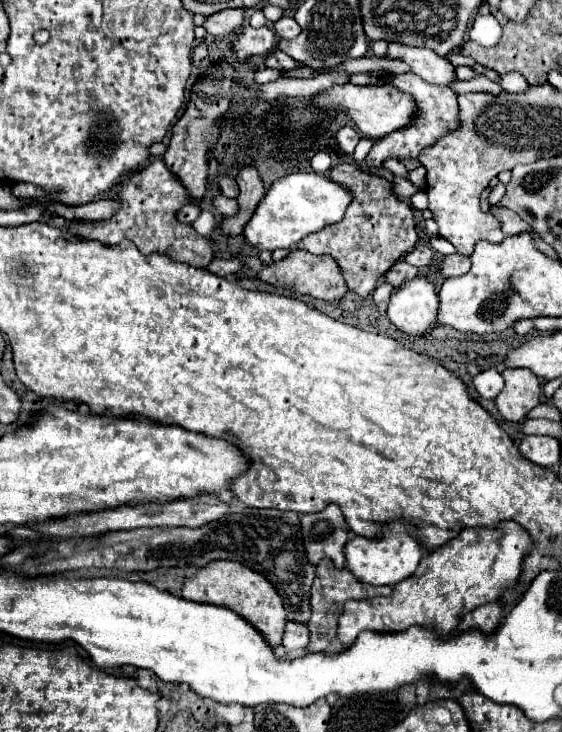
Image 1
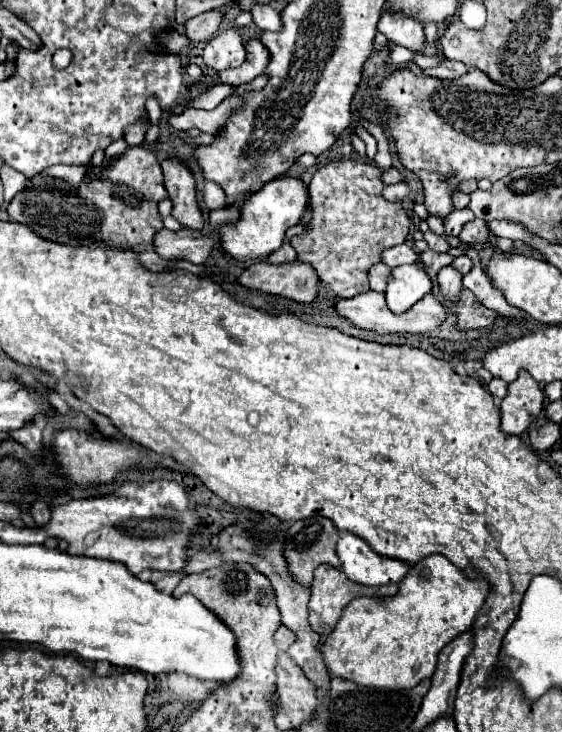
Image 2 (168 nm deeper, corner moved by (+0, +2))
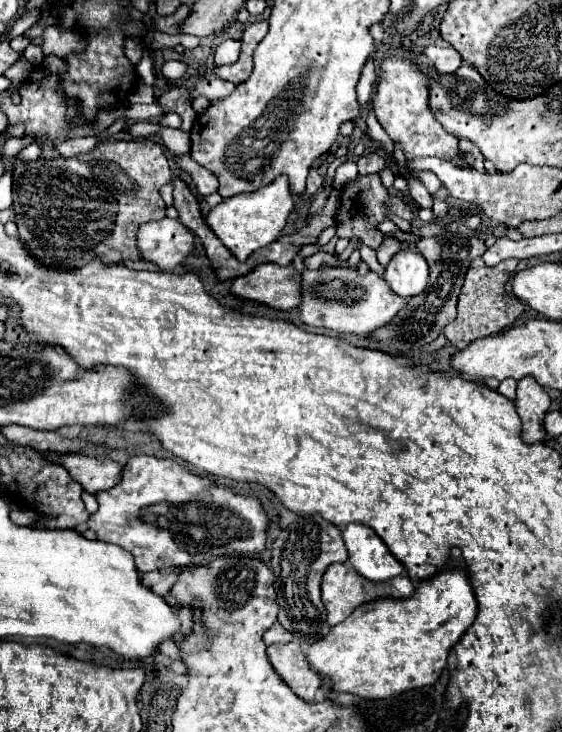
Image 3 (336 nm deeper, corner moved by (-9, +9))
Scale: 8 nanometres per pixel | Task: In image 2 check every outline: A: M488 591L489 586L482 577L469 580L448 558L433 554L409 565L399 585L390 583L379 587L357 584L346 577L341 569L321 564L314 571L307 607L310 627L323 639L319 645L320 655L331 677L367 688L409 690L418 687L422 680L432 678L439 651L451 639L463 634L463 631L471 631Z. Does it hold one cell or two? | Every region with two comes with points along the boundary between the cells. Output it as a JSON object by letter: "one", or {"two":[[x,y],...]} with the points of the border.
{"A":{"two":[[399,585],[397,591],[391,596],[355,597],[341,611],[339,620],[323,639]]}}

